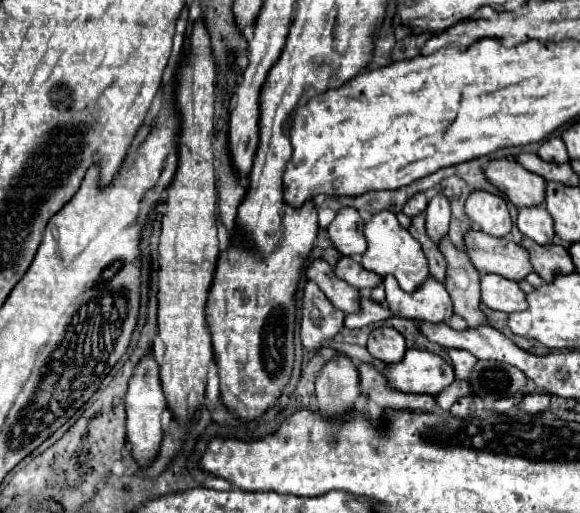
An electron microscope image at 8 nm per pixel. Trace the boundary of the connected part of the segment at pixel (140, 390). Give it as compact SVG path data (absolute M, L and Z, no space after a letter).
M148 352L146 356L142 356L142 360L136 364L134 374L128 382L128 392L126 392L126 414L128 414L128 422L126 422L126 436L132 444L132 456L136 458L136 462L140 466L146 466L150 460L156 458L160 442L162 442L162 426L160 426L160 414L162 408L166 404L166 398L162 394L162 386L160 386L160 374L158 374L158 362L154 352Z

